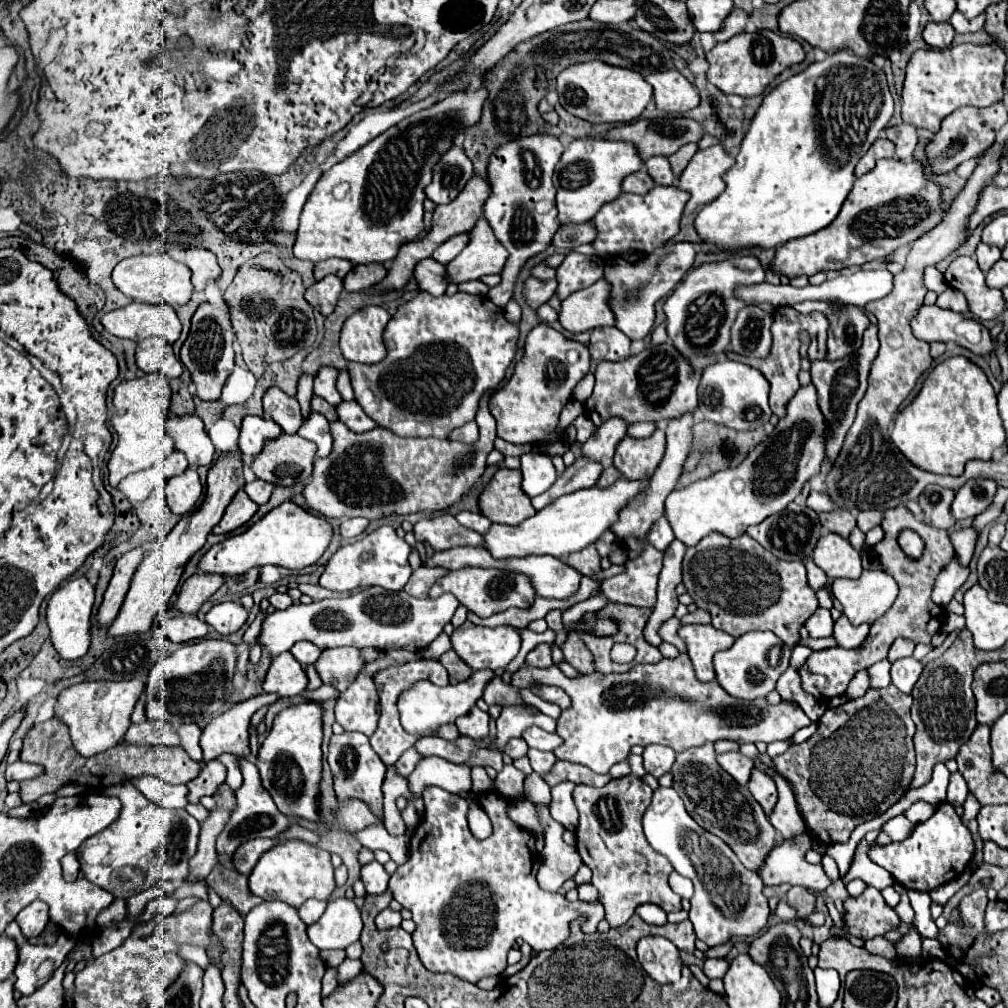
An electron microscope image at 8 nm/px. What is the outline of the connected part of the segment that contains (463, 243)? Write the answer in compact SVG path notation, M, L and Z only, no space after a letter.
M461 233L461 235L455 235L455 237L451 237L451 239L447 239L445 243L441 243L435 251L433 251L433 257L439 261L439 263L443 263L443 265L447 265L447 261L451 261L451 259L455 259L465 247L467 247L467 243L469 243L469 233Z

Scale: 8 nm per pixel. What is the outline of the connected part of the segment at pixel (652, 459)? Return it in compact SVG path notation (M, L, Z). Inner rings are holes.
M657 429L647 439L635 439L627 435L615 449L613 465L625 479L645 479L657 469L663 451L665 433L661 429Z

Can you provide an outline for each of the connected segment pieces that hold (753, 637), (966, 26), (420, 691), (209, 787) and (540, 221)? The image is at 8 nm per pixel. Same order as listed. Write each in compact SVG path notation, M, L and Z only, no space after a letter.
M751 631L741 635L739 639L735 639L735 645L727 651L719 651L713 657L715 663L715 679L717 683L731 695L731 697L739 697L739 699L761 699L767 697L767 693L771 693L775 689L777 679L781 677L781 673L789 667L789 657L791 651L783 645L781 649L781 661L777 667L769 665L769 649L773 645L781 645L781 639L773 633L773 631Z
M955 11L955 13L951 15L951 25L955 27L957 33L973 33L973 31L983 29L983 25L985 25L985 15L981 13L981 15L975 17L975 19L965 19L959 11Z
M481 669L481 671L475 671L469 679L457 683L457 685L439 687L439 685L433 685L431 681L417 681L417 683L413 683L409 689L405 689L401 693L401 697L397 701L403 729L407 733L411 733L411 735L417 735L417 737L431 737L431 735L435 735L441 725L455 723L457 717L461 717L463 713L467 713L475 705L475 701L483 695L485 683L491 677L493 677L491 671Z
M209 761L201 773L187 783L189 787L189 801L199 803L203 795L213 795L215 789L225 781L225 767L219 761Z
M535 135L501 145L497 153L491 155L487 169L491 195L489 201L485 201L483 211L485 211L485 219L495 231L495 237L509 251L509 259L501 273L503 281L499 283L499 287L493 287L487 293L487 297L499 307L505 307L509 303L513 283L523 263L529 257L541 253L541 249L545 249L545 225L559 225L555 213L555 187L551 183L551 177L555 165L561 159L561 153L563 153L563 145L557 137Z

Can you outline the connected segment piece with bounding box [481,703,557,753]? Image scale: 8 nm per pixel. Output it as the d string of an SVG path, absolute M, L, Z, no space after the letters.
M507 705L501 709L501 715L497 717L497 733L493 739L481 739L481 743L485 743L485 747L489 751L497 751L503 753L505 745L509 743L509 739L513 737L521 737L521 733L531 727L537 725L541 729L549 733L556 731L556 720L543 715L539 709L535 709L533 705Z

